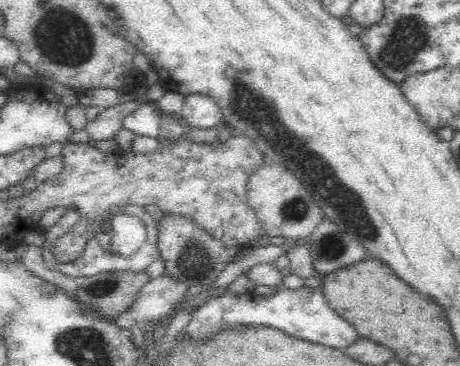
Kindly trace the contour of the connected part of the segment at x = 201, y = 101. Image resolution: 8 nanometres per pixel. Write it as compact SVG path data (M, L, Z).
M204 94L186 96L180 118L184 120L186 126L202 128L202 130L220 126L226 120L224 112L218 108L218 104L214 100L210 100L208 96L204 96Z

